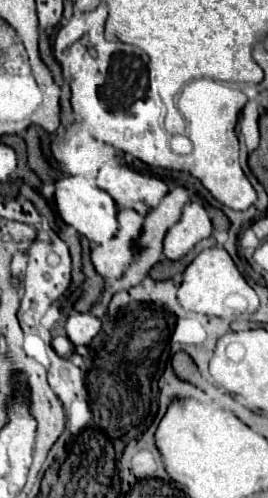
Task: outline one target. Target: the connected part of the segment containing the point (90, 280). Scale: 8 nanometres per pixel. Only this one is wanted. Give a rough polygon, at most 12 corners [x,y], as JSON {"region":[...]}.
{"region":[[82,237],[84,249],[84,293],[74,305],[78,313],[88,313],[100,301],[104,277],[90,261],[90,243]]}

